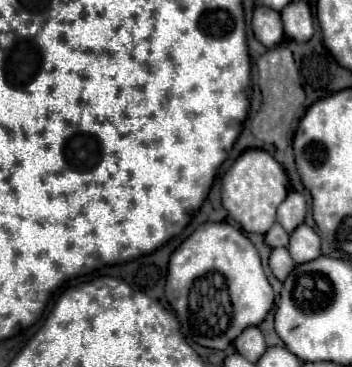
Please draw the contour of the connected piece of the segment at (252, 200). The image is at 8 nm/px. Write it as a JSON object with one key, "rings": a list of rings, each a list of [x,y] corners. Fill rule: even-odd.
{"rings":[[[262,149],[244,151],[222,177],[222,205],[246,233],[266,233],[276,221],[276,209],[288,195],[288,175],[282,165]]]}

